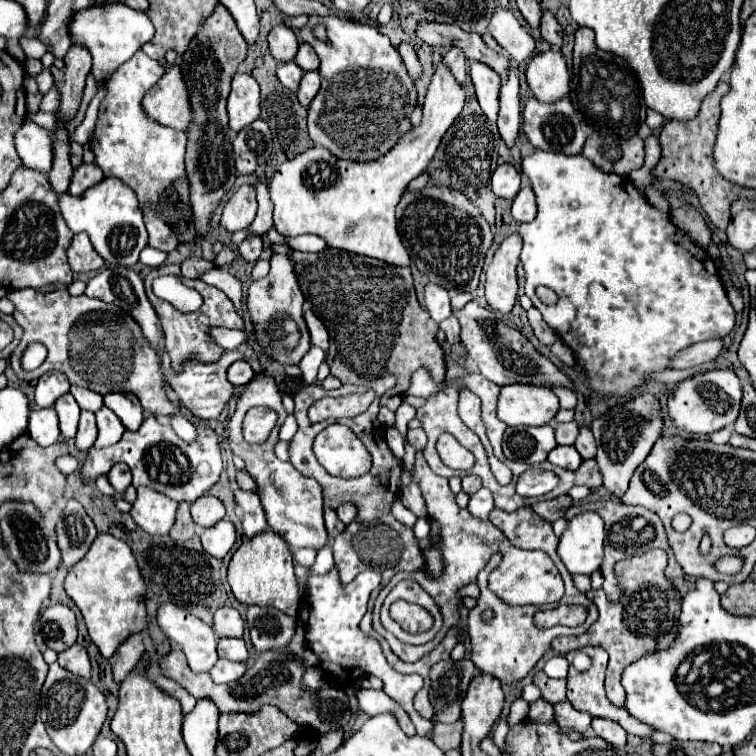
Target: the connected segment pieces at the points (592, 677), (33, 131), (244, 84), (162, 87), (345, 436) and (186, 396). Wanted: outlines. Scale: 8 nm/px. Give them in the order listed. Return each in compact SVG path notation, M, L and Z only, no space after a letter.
M583 647L579 649L581 653L589 655L591 657L591 667L587 671L577 671L573 667L573 657L577 651L569 651L565 657L569 661L569 675L567 675L567 699L571 701L571 705L579 711L587 711L591 713L593 717L603 717L603 719L611 719L611 721L617 721L627 733L631 735L637 735L637 737L647 737L653 733L653 729L645 723L639 723L637 719L633 719L625 709L621 707L615 707L609 703L609 699L605 697L605 689L603 689L603 681L605 681L605 669L607 669L607 651L603 651L601 647Z
M25 117L23 127L15 133L15 151L29 169L49 173L53 161L51 135L47 129L33 123L31 117Z
M237 73L231 83L231 93L227 99L229 127L239 131L251 125L259 117L259 85L251 75Z
M177 65L167 69L167 73L149 89L149 93L145 93L143 111L153 121L159 121L159 125L187 131L191 121L191 107Z
M329 425L323 429L313 443L317 461L339 477L357 477L371 469L371 455L365 445L345 425Z
M225 351L223 357L219 357L219 361L215 361L215 363L187 361L187 363L183 363L183 369L179 373L173 373L173 377L169 379L169 385L177 393L181 405L191 411L191 415L205 419L205 421L217 419L221 415L221 411L225 409L225 405L237 393L237 389L227 381L227 367L241 357L243 355L239 351Z

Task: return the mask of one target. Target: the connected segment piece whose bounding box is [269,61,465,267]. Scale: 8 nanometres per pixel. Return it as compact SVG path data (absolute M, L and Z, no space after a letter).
M441 61L435 67L423 101L421 125L403 135L399 143L379 161L341 161L323 147L311 147L307 153L299 153L299 157L283 163L269 183L269 193L275 203L275 229L289 237L313 233L323 237L329 247L373 257L389 265L409 267L409 253L397 233L395 205L399 203L407 183L425 171L441 137L461 113L463 103L463 87Z

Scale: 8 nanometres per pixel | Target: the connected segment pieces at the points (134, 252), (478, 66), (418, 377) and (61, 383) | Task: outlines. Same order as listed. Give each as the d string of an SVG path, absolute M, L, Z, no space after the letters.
M103 179L99 185L93 185L79 197L63 193L59 195L59 207L69 229L73 233L85 231L95 251L111 265L131 267L137 263L141 249L147 247L147 231L143 225L141 209L137 205L137 197L119 179Z
M471 61L471 79L473 79L475 93L477 93L483 113L487 115L489 121L495 121L497 111L499 111L497 95L499 95L501 77L489 65L483 65L479 61Z
M419 369L419 371L413 375L413 379L411 379L411 387L407 389L407 395L429 397L431 393L435 393L437 389L443 389L443 387L445 387L445 381L439 383L439 385L435 385L435 383L431 381L431 377L427 375L427 371L425 371L425 369Z
M45 373L35 387L35 403L39 407L53 407L55 399L69 393L69 381L63 373Z

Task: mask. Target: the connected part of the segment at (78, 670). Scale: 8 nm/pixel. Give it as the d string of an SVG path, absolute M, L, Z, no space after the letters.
M73 645L69 649L65 649L63 653L59 653L59 665L65 667L67 671L79 675L79 677L91 677L91 663L89 663L89 655L85 651L83 645Z

